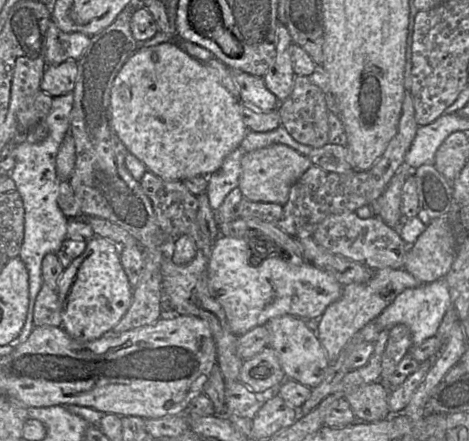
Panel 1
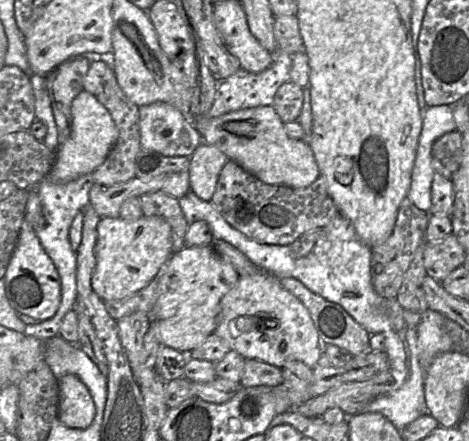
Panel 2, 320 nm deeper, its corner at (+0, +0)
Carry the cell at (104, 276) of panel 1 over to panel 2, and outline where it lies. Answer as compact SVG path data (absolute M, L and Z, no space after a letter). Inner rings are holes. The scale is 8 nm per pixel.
M142 216L136 220L101 218L91 278L93 290L103 301L123 299L140 291L160 275L172 255L171 247L171 227L161 216Z

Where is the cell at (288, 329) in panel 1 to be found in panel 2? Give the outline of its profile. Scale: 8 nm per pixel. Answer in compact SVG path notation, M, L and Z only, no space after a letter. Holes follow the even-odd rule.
M267 271L240 277L237 284L222 297L214 334L224 339L230 349L239 353L244 359L260 360L279 369L291 360L301 361L310 369L314 369L324 347L307 308L281 285L278 277Z

